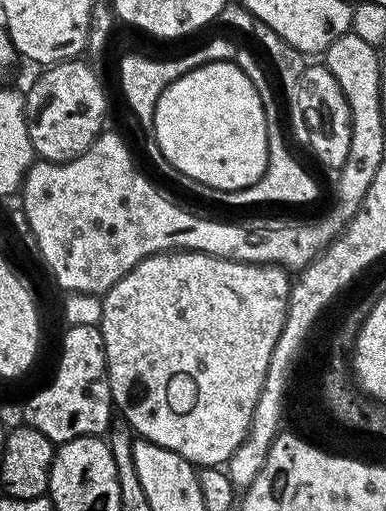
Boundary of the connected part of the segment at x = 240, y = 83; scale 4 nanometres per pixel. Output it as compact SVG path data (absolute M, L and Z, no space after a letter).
M235 61L203 64L168 85L157 101L153 137L172 168L212 191L245 189L267 168L267 114L253 81Z

